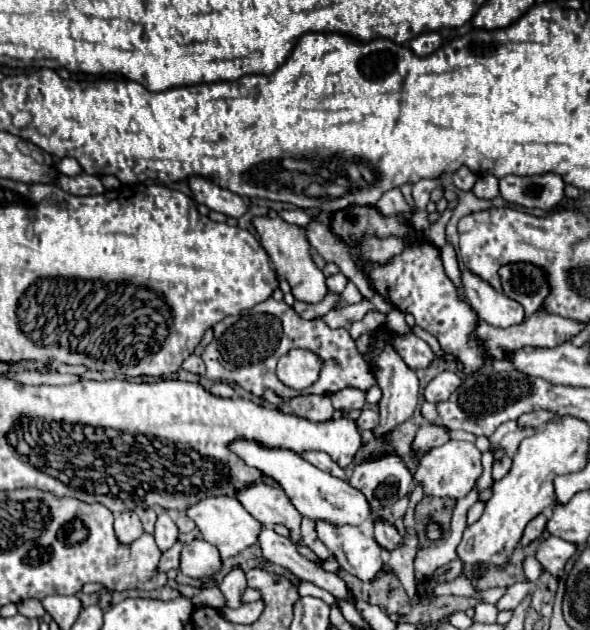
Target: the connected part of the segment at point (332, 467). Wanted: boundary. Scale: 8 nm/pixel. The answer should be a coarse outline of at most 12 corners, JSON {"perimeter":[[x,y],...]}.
{"perimeter":[[300,453],[326,473],[348,481],[344,471],[328,453]]}

